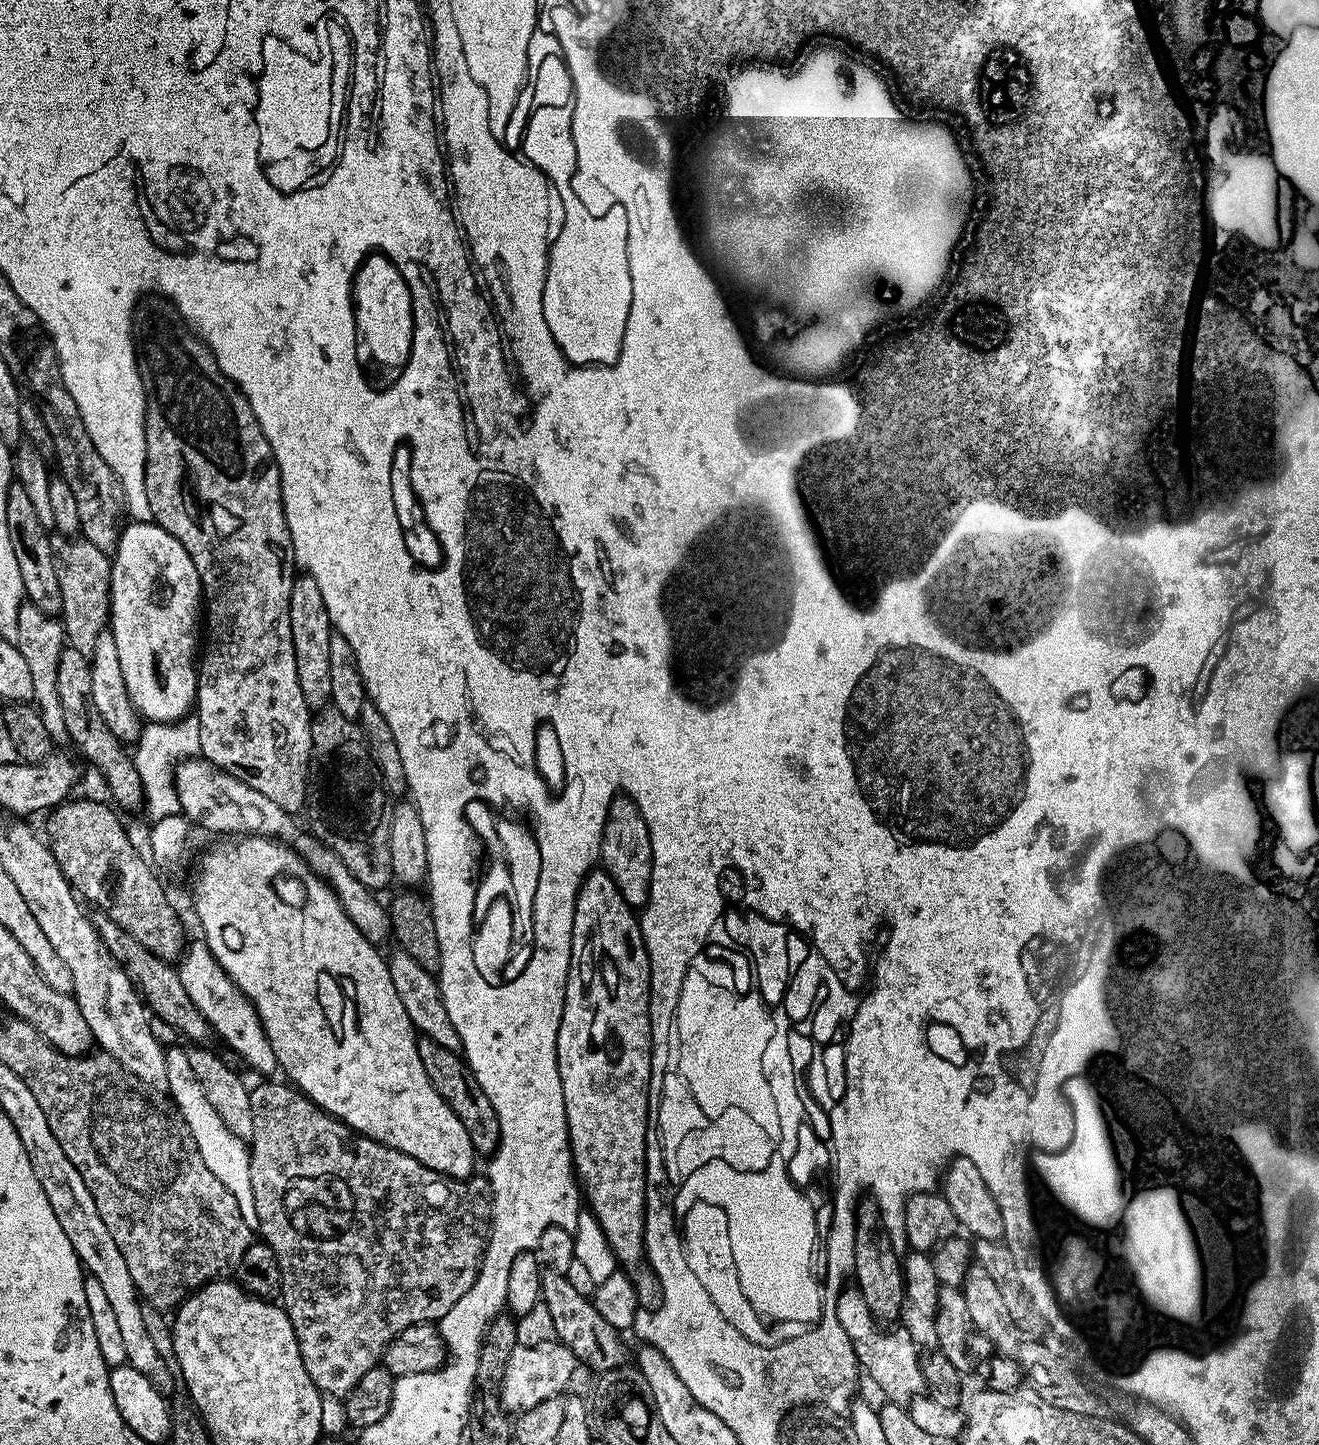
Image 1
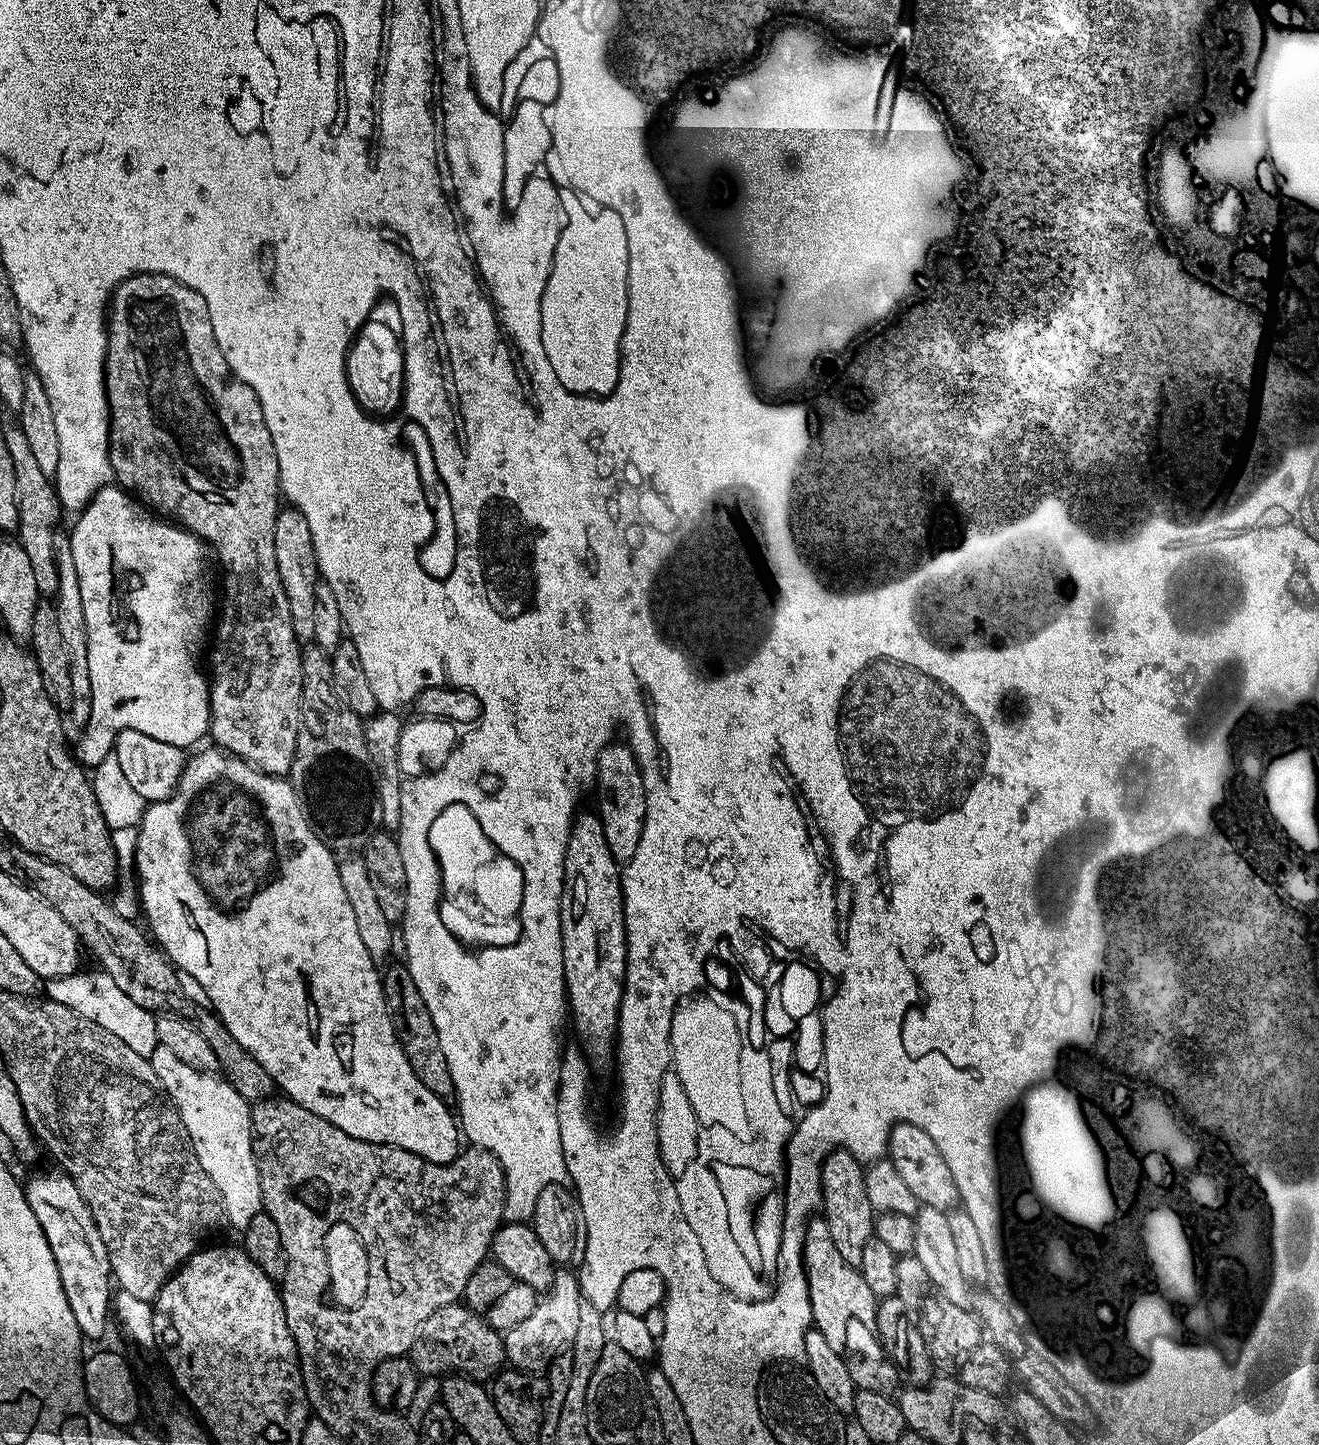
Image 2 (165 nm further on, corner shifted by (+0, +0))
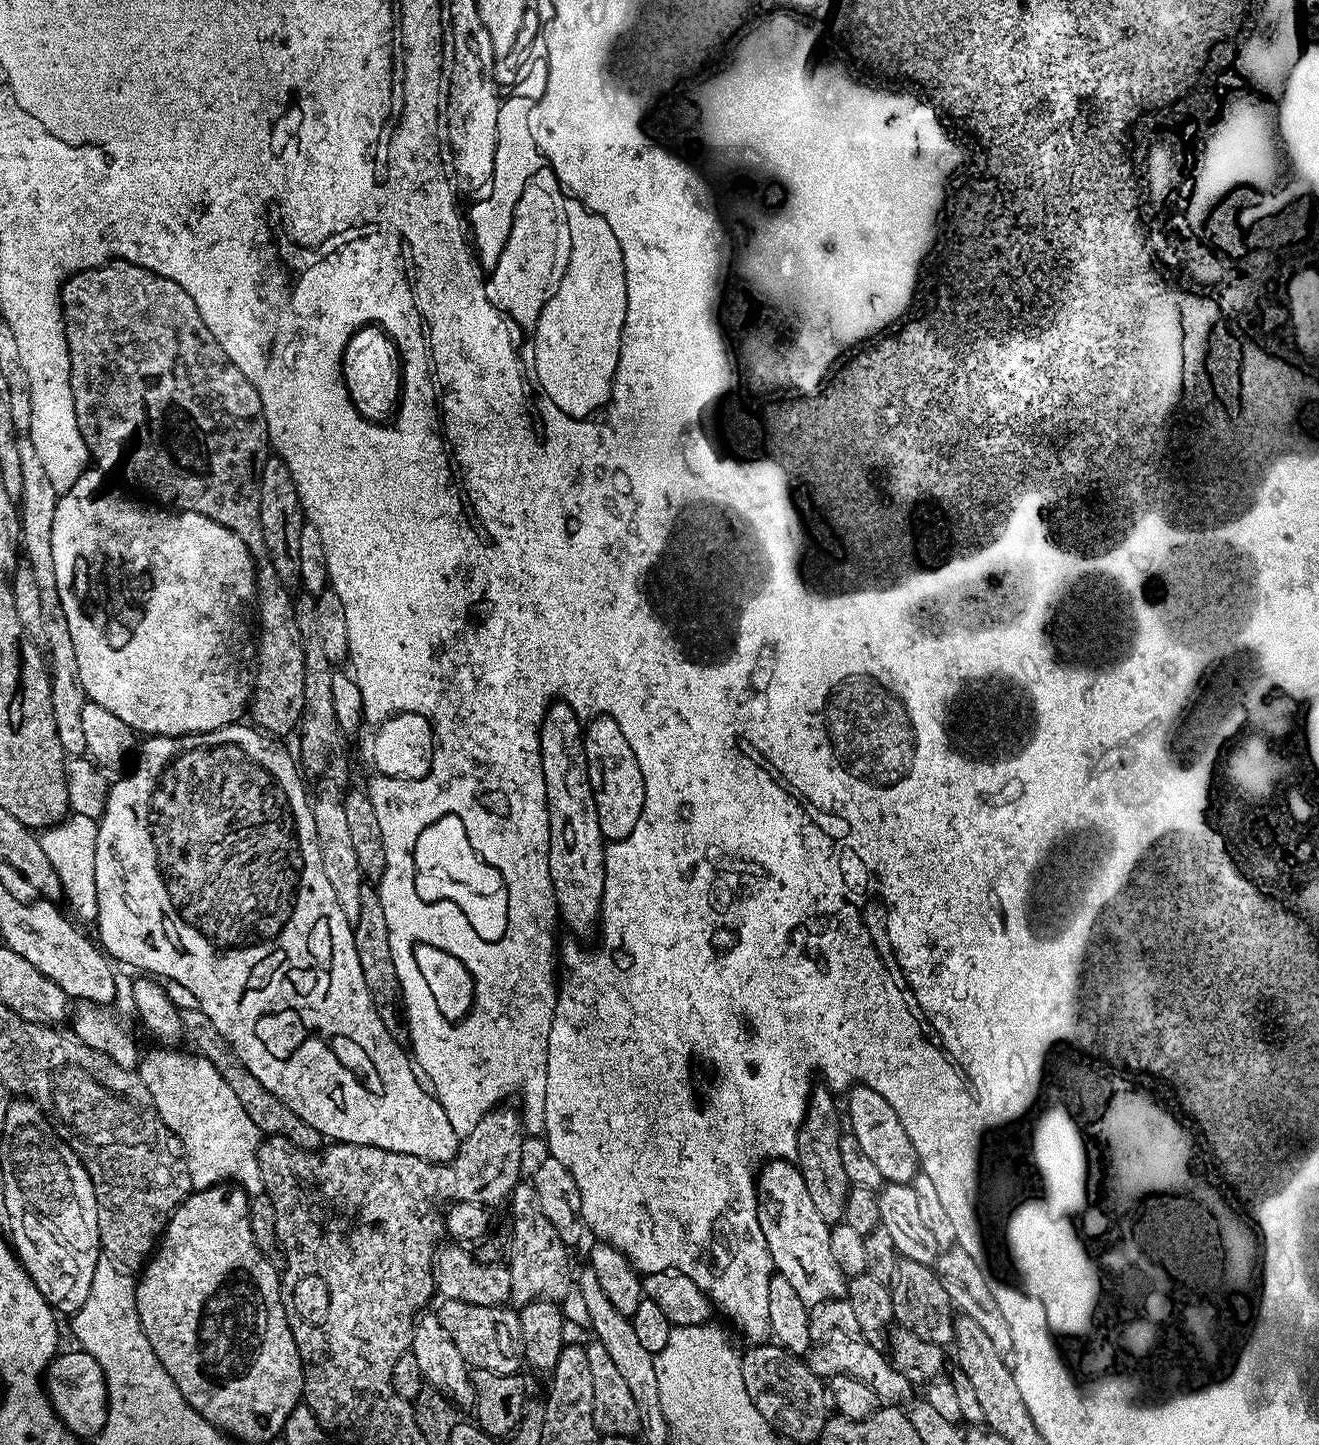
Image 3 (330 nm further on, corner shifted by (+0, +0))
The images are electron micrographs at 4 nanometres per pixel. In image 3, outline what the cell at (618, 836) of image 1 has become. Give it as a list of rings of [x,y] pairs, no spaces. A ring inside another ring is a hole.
[[[596,714],[591,718],[593,720],[587,721],[584,730],[584,749],[590,774],[590,786],[594,794],[594,806],[598,810],[598,826],[605,841],[624,840],[632,835],[634,825],[642,814],[642,806],[648,799],[648,785],[642,778],[642,770],[638,766],[638,758],[630,742],[626,742],[626,734],[622,734],[622,726],[618,726],[618,722],[614,722],[612,716]]]

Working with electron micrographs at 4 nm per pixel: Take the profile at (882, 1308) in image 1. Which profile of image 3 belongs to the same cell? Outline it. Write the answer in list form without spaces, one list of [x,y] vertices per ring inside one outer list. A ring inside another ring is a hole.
[[[819,1086],[811,1090],[804,1121],[797,1134],[798,1150],[794,1160],[806,1182],[806,1190],[813,1199],[814,1210],[829,1226],[841,1223],[844,1217],[846,1198],[852,1188],[846,1176],[842,1157],[840,1157],[840,1138],[842,1135],[842,1112],[836,1109],[836,1100],[827,1087]]]

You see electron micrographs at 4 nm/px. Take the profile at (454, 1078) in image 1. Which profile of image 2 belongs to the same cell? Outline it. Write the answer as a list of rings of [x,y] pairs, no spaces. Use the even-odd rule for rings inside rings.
[[[403,963],[391,964],[382,972],[384,1001],[402,1050],[426,1090],[445,1102],[451,1101],[456,1091],[450,1078],[450,1066],[446,1066],[446,1054],[442,1054],[442,1042],[438,1042],[438,1030],[434,1030],[434,1018],[430,1018],[430,1010],[426,1010],[426,1002],[422,1002],[422,994],[418,994],[418,986],[414,986],[414,978],[410,978],[407,967]]]

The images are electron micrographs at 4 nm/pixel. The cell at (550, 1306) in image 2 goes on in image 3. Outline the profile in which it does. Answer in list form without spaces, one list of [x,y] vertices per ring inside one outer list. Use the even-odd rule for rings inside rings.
[[[530,1182],[517,1184],[510,1197],[512,1204],[511,1249],[506,1256],[506,1266],[512,1279],[512,1300],[523,1306],[535,1300],[564,1301],[574,1287],[574,1272],[568,1265],[569,1249],[558,1238],[546,1214],[536,1205],[538,1194]]]

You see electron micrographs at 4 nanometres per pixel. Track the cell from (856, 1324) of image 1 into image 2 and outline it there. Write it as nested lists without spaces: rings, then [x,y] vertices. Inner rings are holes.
[[[812,1218],[804,1229],[804,1273],[808,1279],[808,1293],[812,1307],[812,1323],[822,1338],[843,1337],[844,1328],[852,1317],[875,1321],[878,1297],[868,1285],[859,1267],[851,1265],[838,1254],[830,1238],[830,1226],[823,1218]]]

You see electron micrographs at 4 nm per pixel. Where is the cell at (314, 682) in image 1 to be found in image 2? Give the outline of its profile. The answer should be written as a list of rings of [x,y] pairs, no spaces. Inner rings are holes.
[[[295,506],[281,507],[280,513],[276,516],[274,558],[278,562],[278,578],[282,578],[286,602],[290,602],[290,622],[294,634],[301,641],[311,641],[314,634],[316,585],[321,583],[322,577],[314,554],[314,538],[310,538],[310,526]]]

